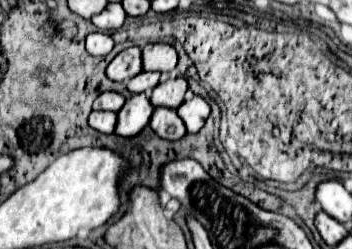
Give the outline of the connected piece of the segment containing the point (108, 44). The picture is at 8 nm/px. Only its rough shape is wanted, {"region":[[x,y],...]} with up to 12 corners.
{"region":[[107,32],[87,36],[87,52],[105,56],[113,50],[113,38]]}

